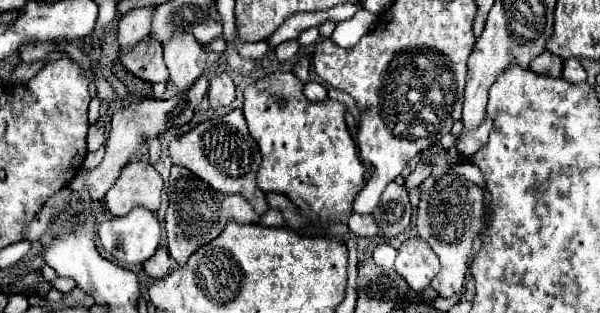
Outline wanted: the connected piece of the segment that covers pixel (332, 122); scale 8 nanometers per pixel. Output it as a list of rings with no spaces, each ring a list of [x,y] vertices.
[[[274,72],[258,82],[250,84],[244,90],[244,106],[242,106],[250,136],[258,142],[262,164],[258,168],[256,184],[262,192],[280,192],[286,194],[302,212],[304,218],[308,218],[314,224],[328,224],[338,214],[350,214],[354,196],[364,186],[364,164],[358,158],[356,142],[352,140],[344,112],[346,106],[338,100],[320,100],[310,102],[304,96],[304,84],[298,76],[292,72]]]

